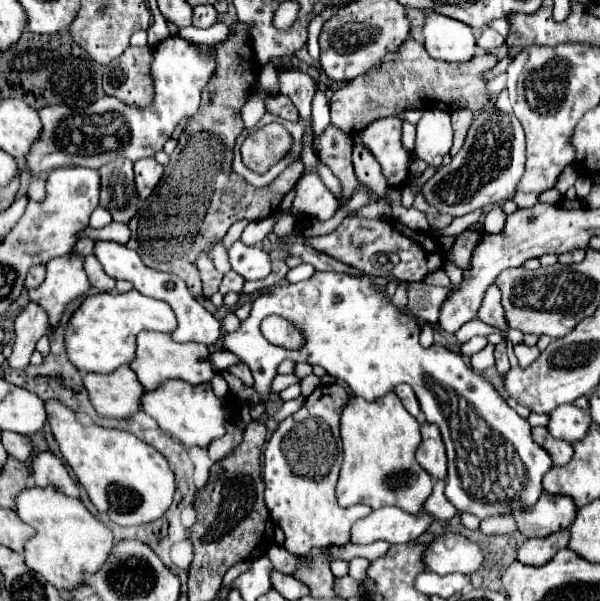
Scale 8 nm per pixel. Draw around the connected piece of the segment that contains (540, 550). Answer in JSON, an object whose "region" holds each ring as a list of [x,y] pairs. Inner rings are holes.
{"region":[[[566,530],[554,532],[546,538],[530,538],[522,542],[522,546],[516,550],[516,560],[528,566],[542,566],[546,560],[550,560],[558,550],[566,548]]]}

